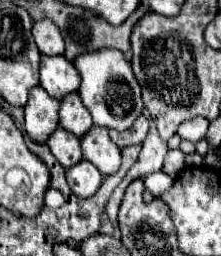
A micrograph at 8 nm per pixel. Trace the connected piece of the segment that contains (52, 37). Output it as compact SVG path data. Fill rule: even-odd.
M38 20L32 26L32 36L42 54L64 54L64 40L52 20Z

